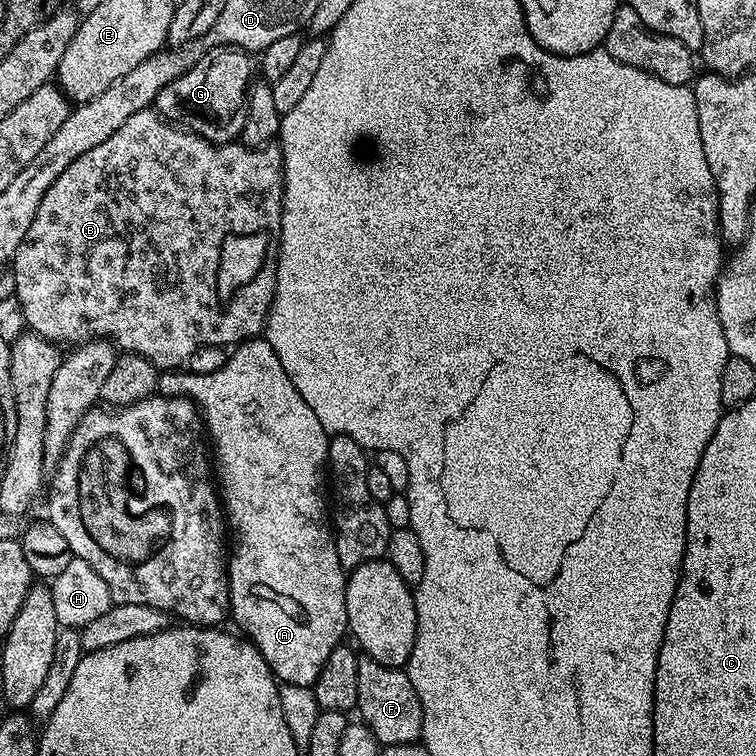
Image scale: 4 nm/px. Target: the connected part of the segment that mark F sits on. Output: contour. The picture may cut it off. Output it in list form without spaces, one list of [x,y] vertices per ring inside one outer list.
[[[358,655],[359,719],[374,734],[381,746],[389,744],[414,744],[422,736],[422,706],[410,682],[407,671],[379,664],[374,658]]]

